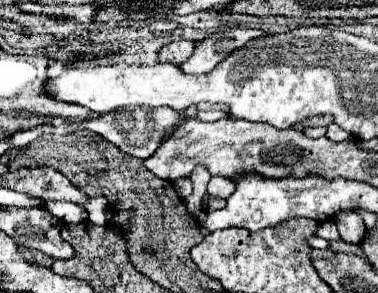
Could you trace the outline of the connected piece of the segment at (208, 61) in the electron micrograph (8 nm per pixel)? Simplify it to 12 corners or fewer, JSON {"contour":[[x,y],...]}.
{"contour":[[230,28],[196,42],[180,66],[204,74],[230,52],[264,36],[254,28]]}

